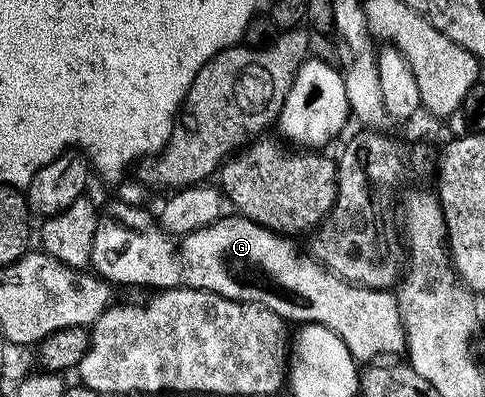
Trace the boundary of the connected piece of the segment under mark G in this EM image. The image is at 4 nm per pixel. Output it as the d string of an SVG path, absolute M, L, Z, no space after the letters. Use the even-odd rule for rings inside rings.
M111 203L107 211L111 214L111 224L100 222L90 266L101 266L103 251L107 251L112 259L110 278L116 284L211 291L237 302L255 303L295 325L320 323L340 335L359 361L395 357L404 350L402 319L396 296L390 290L347 282L310 254L302 255L290 238L275 234L253 220L238 213L228 214L186 236L182 251L175 244L176 236L164 232L149 212L127 203Z

